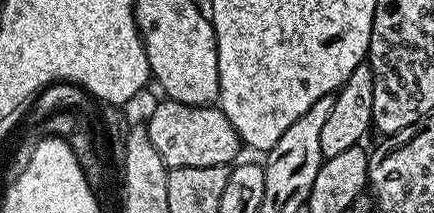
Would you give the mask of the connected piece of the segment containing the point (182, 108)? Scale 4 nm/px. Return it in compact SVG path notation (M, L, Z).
M161 100L161 103L149 114L147 121L149 139L155 144L166 167L211 168L212 166L229 166L240 150L243 150L241 137L235 132L231 120L216 105L192 106L182 102Z

